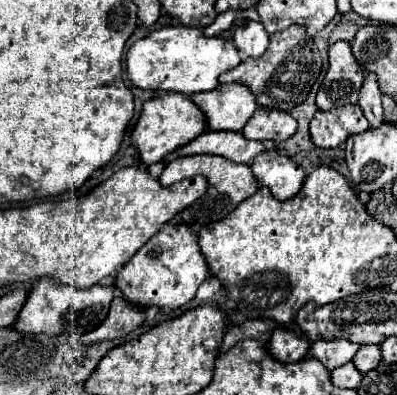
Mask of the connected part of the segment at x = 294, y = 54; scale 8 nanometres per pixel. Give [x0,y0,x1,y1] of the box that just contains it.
[220,26,322,112]

